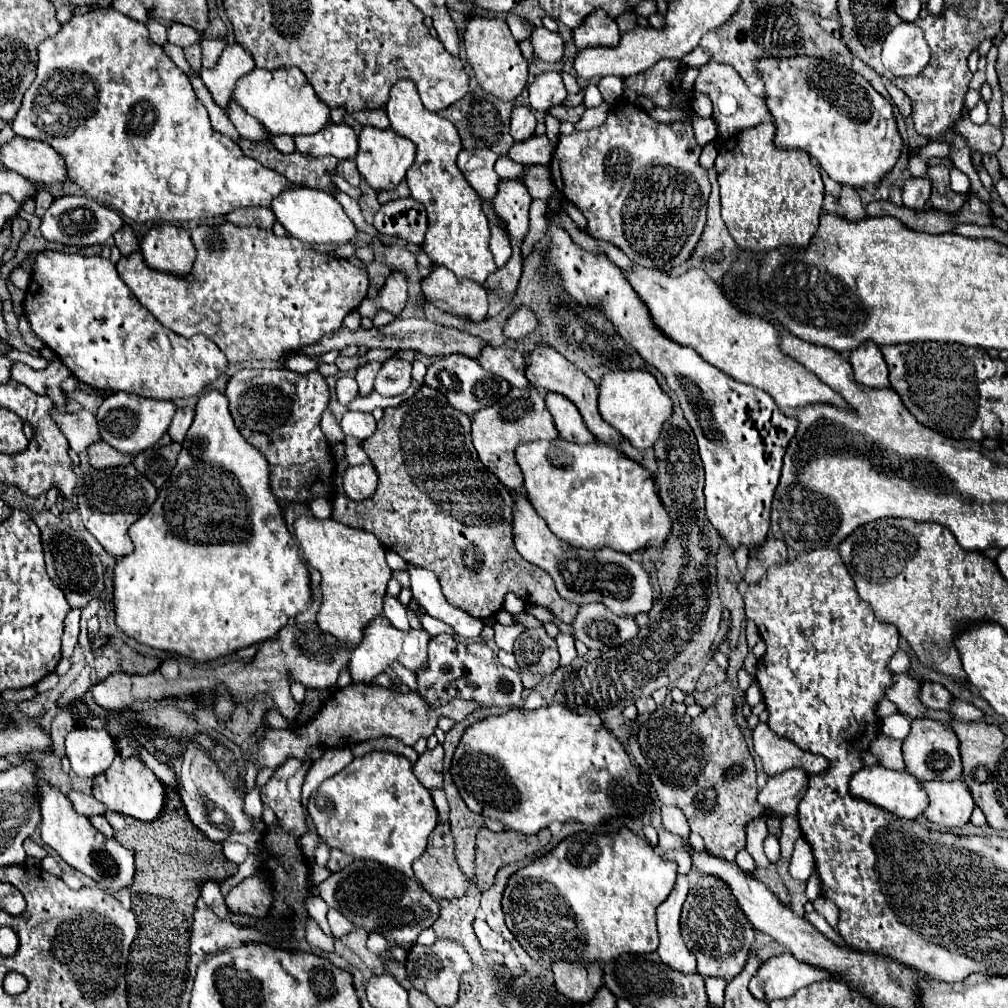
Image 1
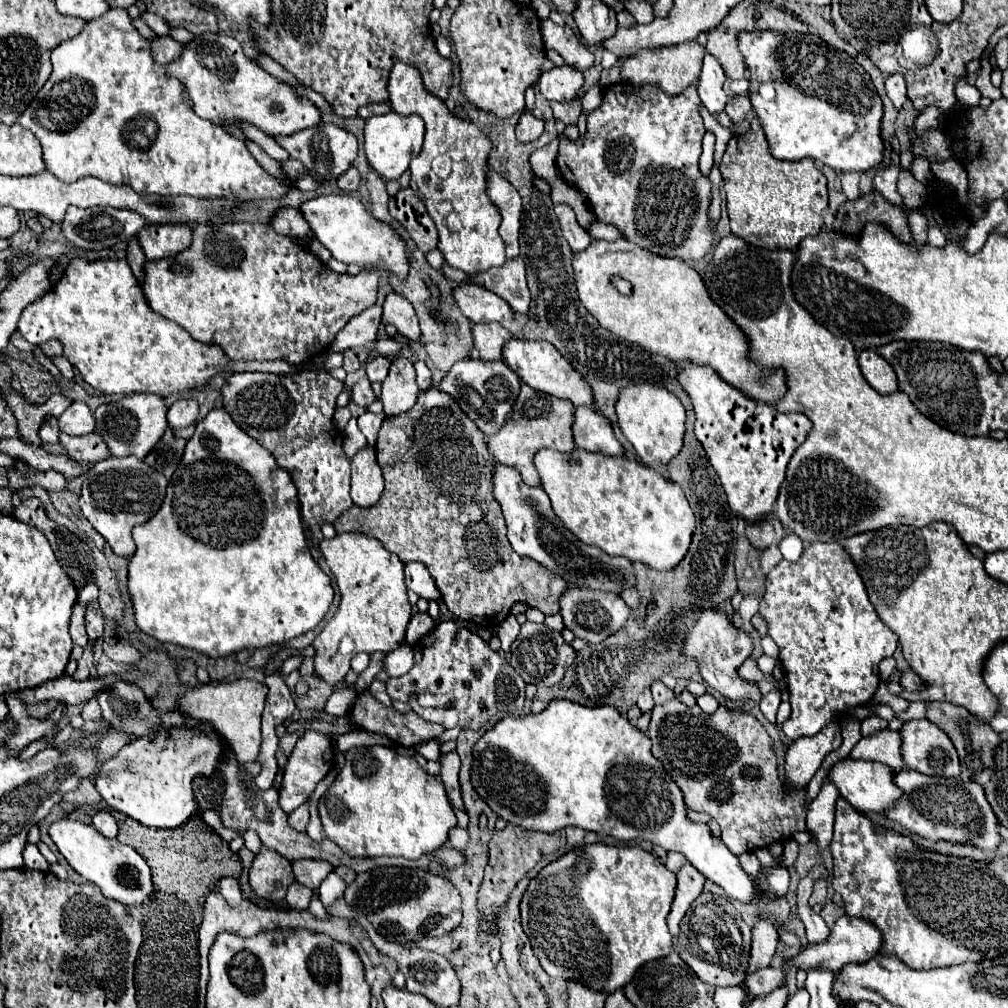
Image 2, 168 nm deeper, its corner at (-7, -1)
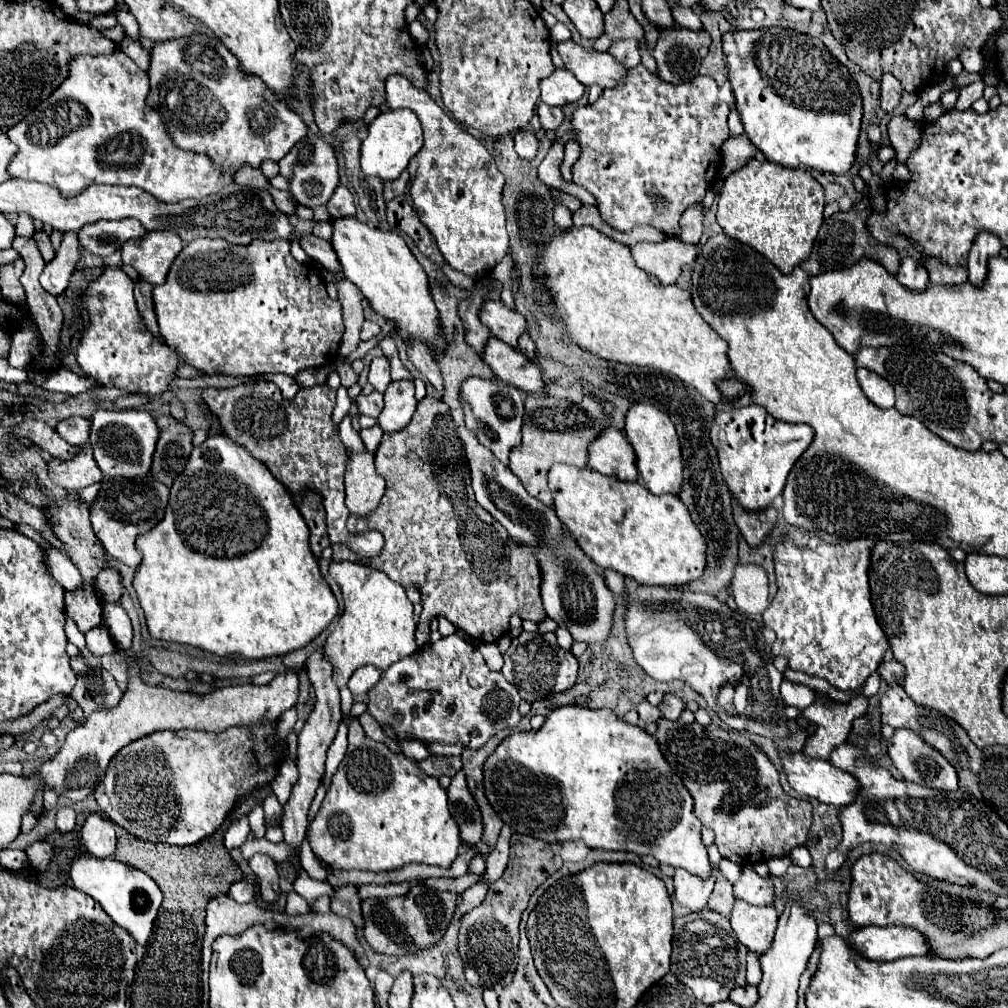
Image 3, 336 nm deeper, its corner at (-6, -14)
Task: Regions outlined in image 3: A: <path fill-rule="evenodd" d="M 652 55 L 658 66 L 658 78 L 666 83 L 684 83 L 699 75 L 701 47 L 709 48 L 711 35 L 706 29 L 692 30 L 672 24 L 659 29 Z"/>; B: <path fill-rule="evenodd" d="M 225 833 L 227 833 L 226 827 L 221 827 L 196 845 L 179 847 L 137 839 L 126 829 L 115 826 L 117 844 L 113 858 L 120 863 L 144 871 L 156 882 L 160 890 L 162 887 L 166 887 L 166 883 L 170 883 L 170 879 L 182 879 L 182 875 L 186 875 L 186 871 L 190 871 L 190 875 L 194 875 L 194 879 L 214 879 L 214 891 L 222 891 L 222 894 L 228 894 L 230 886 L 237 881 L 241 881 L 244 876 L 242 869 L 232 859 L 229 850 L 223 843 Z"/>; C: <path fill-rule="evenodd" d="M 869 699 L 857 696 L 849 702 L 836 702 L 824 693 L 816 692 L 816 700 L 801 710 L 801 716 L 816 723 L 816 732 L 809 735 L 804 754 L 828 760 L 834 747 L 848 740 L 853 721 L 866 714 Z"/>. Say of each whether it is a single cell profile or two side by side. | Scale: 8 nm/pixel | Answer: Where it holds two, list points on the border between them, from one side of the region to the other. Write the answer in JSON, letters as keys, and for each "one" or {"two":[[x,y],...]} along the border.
{"A":"one","B":"one","C":"one"}

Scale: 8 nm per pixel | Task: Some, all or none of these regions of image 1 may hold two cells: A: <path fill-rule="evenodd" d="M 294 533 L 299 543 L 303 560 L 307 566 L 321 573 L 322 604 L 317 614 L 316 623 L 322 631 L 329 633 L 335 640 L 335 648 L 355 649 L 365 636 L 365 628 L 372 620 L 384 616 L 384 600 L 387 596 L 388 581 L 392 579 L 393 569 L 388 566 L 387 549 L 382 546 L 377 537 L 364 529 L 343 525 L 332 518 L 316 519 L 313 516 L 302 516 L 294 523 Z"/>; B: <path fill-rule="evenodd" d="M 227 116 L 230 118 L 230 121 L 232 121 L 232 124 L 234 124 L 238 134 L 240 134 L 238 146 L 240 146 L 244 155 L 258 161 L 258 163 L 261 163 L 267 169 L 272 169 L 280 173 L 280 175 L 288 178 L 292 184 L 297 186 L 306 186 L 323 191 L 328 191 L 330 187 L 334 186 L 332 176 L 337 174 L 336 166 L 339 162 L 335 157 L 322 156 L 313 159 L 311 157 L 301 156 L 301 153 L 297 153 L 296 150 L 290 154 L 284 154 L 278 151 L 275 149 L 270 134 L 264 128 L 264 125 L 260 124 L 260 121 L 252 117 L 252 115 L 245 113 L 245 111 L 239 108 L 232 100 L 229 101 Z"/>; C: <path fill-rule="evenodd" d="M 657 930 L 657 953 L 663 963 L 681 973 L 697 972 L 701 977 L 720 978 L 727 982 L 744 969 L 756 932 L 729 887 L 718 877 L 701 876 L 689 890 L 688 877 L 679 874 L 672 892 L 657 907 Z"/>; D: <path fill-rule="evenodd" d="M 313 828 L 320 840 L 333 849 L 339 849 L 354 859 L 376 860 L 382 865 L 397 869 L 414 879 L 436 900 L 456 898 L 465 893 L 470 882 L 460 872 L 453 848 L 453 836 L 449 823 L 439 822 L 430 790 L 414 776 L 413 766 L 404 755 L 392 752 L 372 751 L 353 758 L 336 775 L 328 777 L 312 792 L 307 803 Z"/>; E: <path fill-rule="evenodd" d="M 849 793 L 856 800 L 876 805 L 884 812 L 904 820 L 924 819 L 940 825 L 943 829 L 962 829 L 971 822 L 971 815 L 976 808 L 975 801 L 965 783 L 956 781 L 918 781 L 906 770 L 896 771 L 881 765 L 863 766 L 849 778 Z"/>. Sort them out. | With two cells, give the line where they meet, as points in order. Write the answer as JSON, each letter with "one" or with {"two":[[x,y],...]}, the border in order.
{"A":"one","B":{"two":[[240,138],[259,141],[269,138]]},"C":{"two":[[689,890],[682,903],[678,922],[683,943],[695,959],[696,971]]},"D":{"two":[[439,822],[429,833],[425,849],[411,865],[414,876],[424,886]]},"E":{"two":[[921,782],[920,787],[928,799],[924,806],[922,818]]}}

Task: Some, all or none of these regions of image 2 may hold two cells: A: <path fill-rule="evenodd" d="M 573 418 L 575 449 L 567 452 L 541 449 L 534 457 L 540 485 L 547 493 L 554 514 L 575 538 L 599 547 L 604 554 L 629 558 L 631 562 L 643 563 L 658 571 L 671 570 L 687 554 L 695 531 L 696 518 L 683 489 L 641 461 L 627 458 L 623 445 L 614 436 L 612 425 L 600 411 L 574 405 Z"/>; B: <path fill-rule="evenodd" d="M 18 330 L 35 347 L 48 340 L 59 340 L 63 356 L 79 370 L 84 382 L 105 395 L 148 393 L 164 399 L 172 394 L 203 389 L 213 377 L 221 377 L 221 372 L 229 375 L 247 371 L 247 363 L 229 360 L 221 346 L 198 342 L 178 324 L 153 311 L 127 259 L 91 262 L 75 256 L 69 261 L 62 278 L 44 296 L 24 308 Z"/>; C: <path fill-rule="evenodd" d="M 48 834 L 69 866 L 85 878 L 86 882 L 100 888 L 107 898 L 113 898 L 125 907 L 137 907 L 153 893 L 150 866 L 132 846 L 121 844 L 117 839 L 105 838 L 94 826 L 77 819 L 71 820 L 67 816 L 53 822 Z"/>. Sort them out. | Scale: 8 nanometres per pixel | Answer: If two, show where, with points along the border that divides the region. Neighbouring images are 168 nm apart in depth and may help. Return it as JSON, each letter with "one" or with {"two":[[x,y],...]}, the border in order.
{"A":{"two":[[576,447],[608,455],[623,455]]},"B":"one","C":"one"}

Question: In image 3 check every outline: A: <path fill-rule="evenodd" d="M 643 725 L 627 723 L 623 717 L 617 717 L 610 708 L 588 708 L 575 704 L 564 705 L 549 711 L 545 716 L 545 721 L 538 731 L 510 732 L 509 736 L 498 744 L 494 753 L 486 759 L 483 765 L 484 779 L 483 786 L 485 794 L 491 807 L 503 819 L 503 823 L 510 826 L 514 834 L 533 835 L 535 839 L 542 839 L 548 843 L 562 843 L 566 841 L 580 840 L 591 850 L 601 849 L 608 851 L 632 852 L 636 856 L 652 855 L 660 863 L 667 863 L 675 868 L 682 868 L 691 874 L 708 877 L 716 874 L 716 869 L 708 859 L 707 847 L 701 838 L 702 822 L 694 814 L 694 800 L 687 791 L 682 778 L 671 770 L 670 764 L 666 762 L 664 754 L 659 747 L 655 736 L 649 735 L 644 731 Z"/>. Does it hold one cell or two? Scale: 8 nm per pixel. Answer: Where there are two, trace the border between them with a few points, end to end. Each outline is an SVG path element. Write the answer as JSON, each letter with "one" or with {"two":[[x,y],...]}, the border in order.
{"A":"one"}

